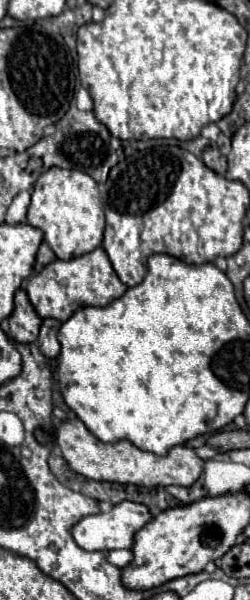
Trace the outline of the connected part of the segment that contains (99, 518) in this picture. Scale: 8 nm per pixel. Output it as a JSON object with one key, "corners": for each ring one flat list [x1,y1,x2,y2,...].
{"corners":[[123,501,119,505,115,505,109,513,97,513,97,515,89,515,83,517,75,527,73,527,73,539,75,543,85,549,85,551,113,551,113,549,129,549,133,547,133,539,135,533,147,525,153,519,151,511,147,505,143,503,135,503,135,501]]}

